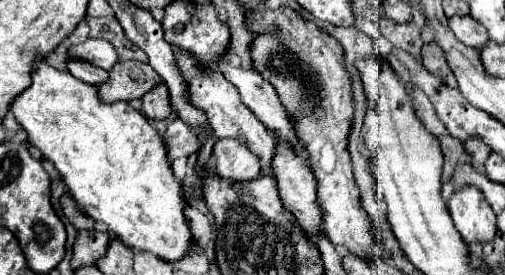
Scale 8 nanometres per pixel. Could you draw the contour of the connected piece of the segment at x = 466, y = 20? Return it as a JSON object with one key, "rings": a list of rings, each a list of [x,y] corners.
{"rings":[[[452,16],[448,20],[448,26],[456,34],[456,38],[466,46],[480,48],[480,44],[488,40],[486,28],[480,26],[480,22],[476,22],[472,16]]]}

